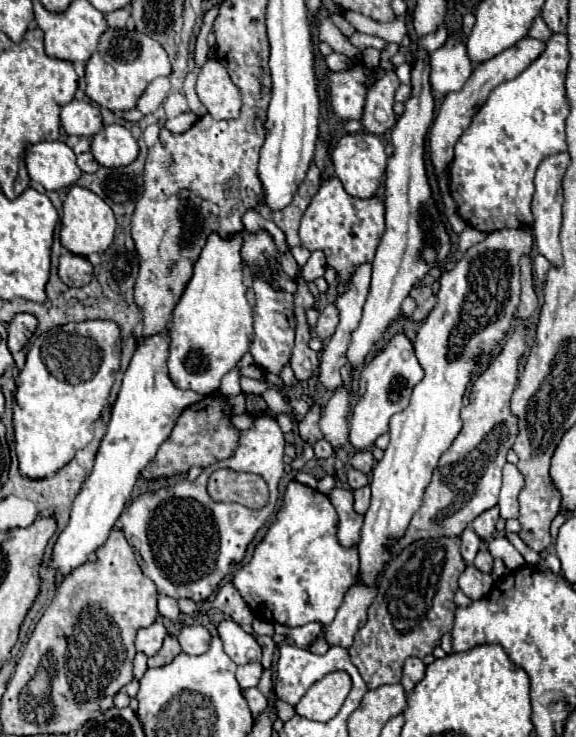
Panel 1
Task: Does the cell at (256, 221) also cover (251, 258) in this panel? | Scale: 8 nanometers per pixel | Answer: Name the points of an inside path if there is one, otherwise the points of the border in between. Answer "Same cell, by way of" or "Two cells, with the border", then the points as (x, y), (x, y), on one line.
Two cells, with the border (245, 229), (249, 230), (250, 232), (259, 232), (260, 230), (267, 230), (274, 237), (276, 246), (278, 247), (278, 250), (281, 253)

